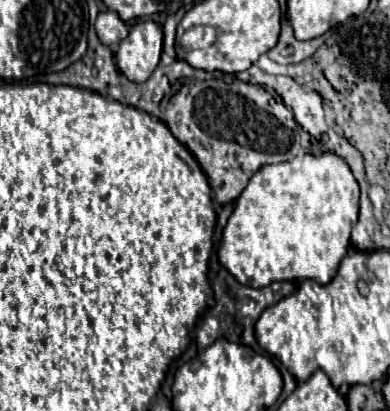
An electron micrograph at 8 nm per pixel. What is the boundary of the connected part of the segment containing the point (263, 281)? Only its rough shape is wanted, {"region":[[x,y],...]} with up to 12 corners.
{"region":[[332,151],[264,165],[217,250],[250,287],[338,271],[360,187]]}

